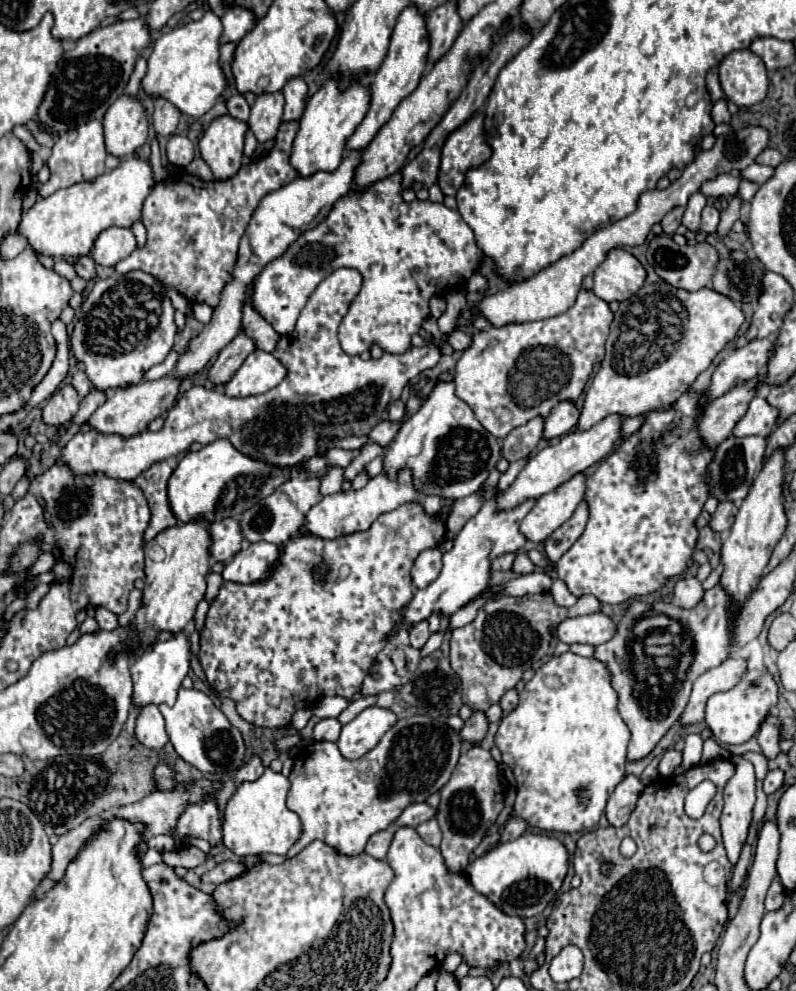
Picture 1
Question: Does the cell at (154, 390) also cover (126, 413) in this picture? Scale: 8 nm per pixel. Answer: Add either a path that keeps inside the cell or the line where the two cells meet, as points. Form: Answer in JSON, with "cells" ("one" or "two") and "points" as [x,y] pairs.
{"cells":"one","points":[[133,414]]}

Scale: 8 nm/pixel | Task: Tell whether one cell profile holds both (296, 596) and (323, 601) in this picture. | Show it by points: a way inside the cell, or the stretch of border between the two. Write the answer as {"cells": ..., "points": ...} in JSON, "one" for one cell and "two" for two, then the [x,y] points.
{"cells":"one","points":[[309,597]]}

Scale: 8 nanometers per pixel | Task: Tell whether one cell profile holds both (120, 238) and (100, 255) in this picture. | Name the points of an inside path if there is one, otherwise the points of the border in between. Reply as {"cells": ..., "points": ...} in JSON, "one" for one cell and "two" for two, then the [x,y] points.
{"cells":"one","points":[[107,243]]}

